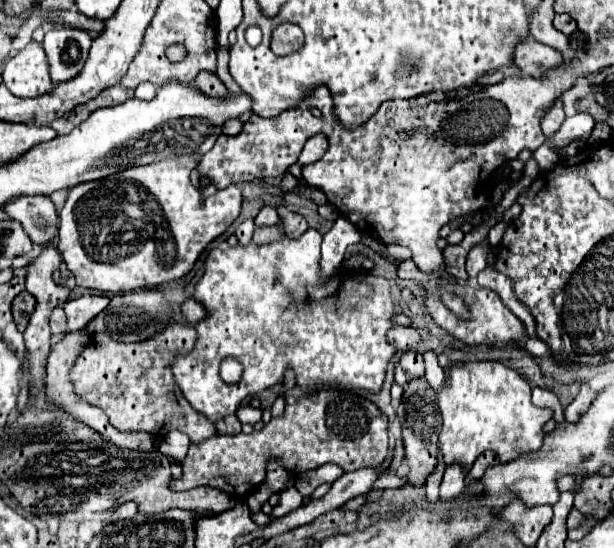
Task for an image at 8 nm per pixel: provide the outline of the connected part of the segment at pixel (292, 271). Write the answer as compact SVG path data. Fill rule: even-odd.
M307 229L297 241L283 237L271 245L261 247L253 243L249 243L247 247L231 247L229 243L221 243L209 253L205 261L205 275L195 287L195 299L205 305L209 317L195 325L199 335L195 349L185 357L177 357L173 363L173 375L193 409L203 413L211 421L233 415L247 395L261 393L281 383L287 365L293 365L293 369L297 371L297 383L303 389L331 385L359 387L373 393L381 389L385 367L395 353L395 347L389 345L385 337L393 327L391 317L395 315L391 285L385 277L379 277L375 273L349 273L349 277L339 273L331 281L321 283L319 251L319 231ZM225 357L235 357L245 367L241 381L235 385L227 385L219 379L219 365Z

